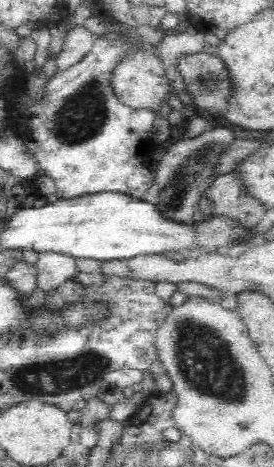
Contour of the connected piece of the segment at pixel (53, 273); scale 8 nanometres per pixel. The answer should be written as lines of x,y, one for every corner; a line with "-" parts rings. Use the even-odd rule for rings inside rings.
38,253
35,270
35,288
47,294
79,272
73,257
57,253

